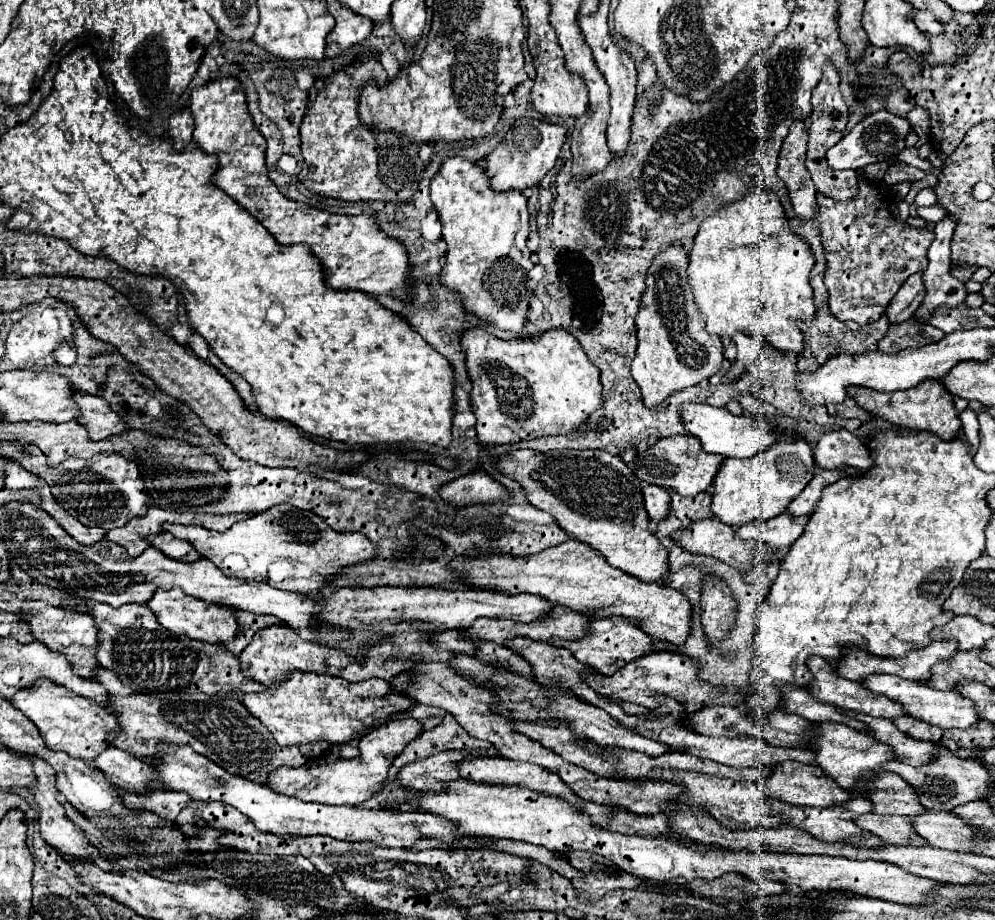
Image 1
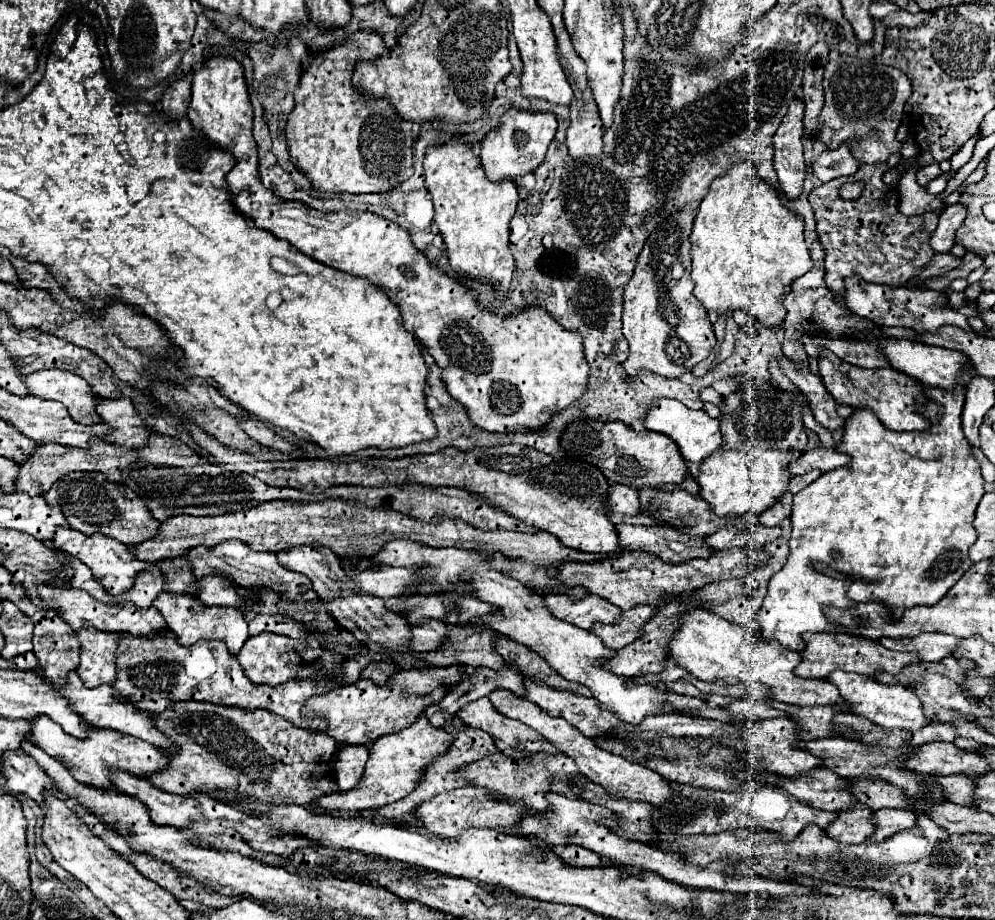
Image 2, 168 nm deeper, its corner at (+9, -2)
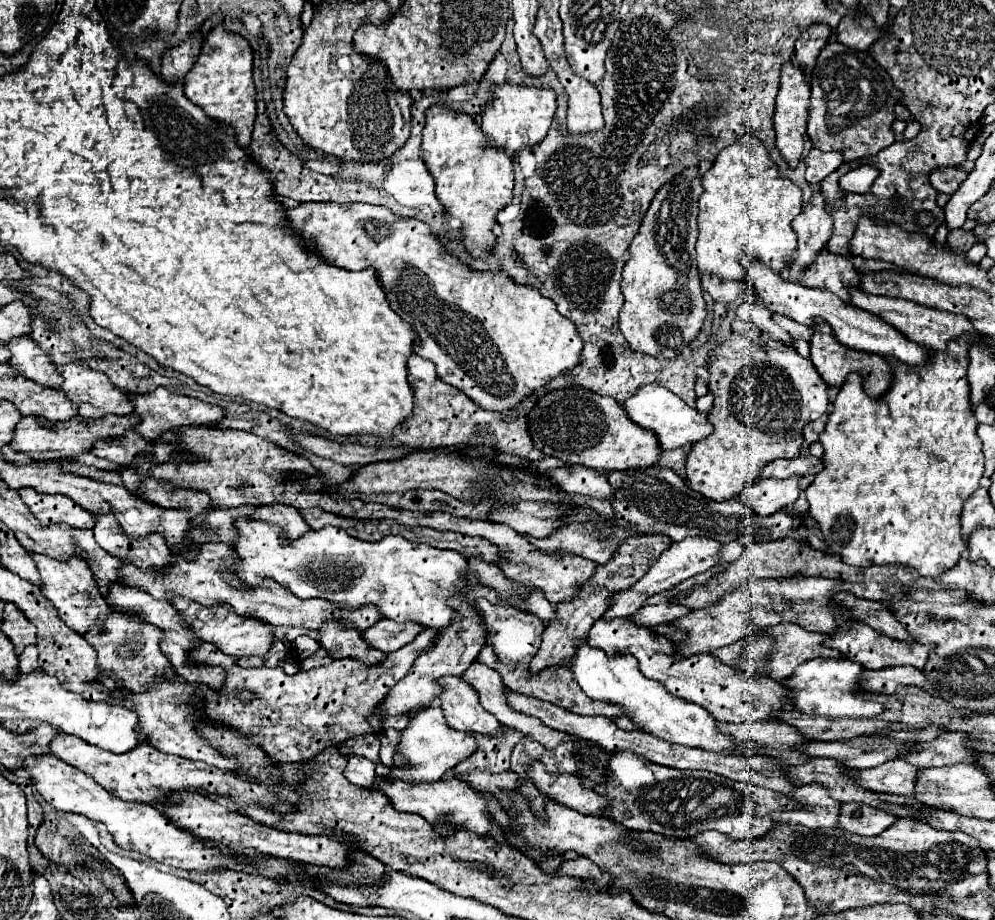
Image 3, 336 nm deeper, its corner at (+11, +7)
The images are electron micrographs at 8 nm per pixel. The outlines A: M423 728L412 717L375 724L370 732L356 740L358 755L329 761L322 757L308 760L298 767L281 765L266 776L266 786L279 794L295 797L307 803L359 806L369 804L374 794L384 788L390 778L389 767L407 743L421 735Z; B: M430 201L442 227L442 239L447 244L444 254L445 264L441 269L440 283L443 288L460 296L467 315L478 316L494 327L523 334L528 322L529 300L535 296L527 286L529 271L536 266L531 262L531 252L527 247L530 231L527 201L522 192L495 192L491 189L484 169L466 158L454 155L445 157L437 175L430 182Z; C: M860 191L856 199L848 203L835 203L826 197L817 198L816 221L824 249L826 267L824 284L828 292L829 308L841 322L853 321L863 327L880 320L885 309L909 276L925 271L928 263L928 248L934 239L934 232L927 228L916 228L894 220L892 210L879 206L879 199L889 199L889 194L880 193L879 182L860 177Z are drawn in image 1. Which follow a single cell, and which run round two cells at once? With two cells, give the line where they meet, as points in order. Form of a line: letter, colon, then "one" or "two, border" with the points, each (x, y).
A: one
B: one
C: one

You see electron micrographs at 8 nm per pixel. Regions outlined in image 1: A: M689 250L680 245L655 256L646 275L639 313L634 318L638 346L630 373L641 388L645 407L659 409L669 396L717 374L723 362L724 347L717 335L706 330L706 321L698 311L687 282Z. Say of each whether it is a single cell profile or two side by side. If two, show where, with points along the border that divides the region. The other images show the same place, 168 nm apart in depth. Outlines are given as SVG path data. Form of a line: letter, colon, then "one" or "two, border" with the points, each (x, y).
A: one

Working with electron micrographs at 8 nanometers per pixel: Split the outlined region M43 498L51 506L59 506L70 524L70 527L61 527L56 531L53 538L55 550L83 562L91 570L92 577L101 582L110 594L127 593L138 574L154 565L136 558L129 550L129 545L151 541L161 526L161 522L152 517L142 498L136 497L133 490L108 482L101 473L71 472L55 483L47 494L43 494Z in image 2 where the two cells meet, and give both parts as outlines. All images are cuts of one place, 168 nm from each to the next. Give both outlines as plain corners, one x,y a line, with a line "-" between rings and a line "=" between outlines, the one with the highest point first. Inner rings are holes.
71,472
55,483
47,494
43,494
43,498
51,506
59,506
65,512
71,528
88,536
102,534
125,545
141,545
144,541
151,541
161,526
161,522
152,517
142,498
136,497
133,490
108,482
101,473
=
61,527
56,531
53,547
57,552
74,557
88,566
92,577
101,582
101,586
104,586
114,596
130,591
138,574
143,573
144,570
149,570
154,565
136,558
135,554
129,550
129,545
116,541
116,539
103,537
102,534
88,536
71,527

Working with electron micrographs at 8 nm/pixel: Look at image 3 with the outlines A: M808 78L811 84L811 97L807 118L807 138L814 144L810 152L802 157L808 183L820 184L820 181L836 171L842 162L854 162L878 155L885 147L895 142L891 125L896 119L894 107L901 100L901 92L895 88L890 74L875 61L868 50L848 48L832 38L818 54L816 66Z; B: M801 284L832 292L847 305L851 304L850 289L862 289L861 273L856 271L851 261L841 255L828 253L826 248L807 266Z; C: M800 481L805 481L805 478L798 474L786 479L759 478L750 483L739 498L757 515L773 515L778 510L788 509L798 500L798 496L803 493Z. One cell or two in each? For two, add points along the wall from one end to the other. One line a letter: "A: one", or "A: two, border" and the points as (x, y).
A: two, border (813, 147), (818, 147), (824, 151), (838, 151), (842, 154), (843, 161)
B: one
C: one

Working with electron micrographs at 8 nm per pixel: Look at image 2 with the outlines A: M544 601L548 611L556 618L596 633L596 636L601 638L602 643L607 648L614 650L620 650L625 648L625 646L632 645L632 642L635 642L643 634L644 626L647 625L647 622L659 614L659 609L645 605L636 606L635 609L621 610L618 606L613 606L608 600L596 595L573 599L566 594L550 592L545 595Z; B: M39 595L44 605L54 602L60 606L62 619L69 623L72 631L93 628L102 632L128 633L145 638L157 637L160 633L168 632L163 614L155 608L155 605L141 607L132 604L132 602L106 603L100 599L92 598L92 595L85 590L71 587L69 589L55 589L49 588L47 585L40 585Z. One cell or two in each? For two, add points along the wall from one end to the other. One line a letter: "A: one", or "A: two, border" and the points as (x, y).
A: two, border (621, 610), (619, 621), (616, 624), (598, 622), (590, 630)
B: one

